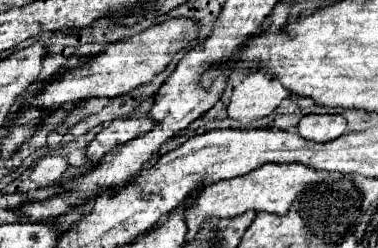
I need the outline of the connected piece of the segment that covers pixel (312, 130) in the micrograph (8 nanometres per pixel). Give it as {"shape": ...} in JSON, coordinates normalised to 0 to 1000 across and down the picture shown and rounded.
{"shape":[[[810,460],[788,492],[788,540],[820,573],[873,573],[915,532],[905,460]]]}

